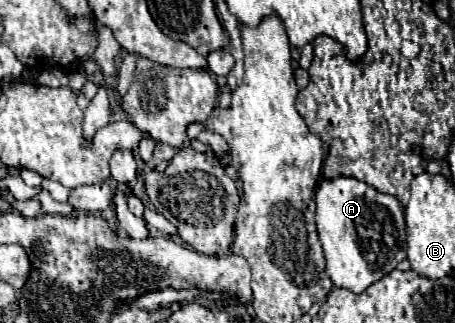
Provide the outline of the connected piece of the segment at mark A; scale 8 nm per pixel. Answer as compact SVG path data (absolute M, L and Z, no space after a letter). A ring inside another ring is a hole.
M338 177L332 181L320 181L314 201L316 229L326 257L326 273L336 287L362 293L396 269L406 257L406 225L396 197L378 193L374 187L358 179Z

